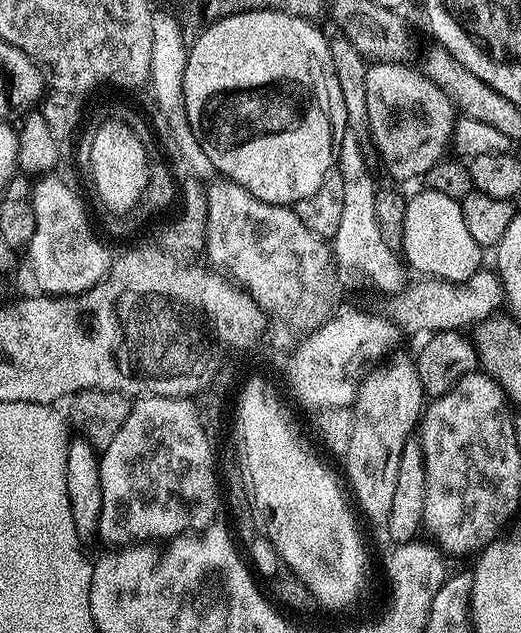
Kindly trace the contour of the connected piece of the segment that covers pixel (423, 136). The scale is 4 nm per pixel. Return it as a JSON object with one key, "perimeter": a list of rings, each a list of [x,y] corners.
{"perimeter":[[[382,61],[367,66],[366,97],[362,104],[366,107],[364,115],[368,120],[370,137],[376,140],[376,149],[388,168],[388,173],[396,181],[423,179],[428,170],[437,162],[445,160],[452,143],[452,130],[456,128],[458,110],[442,95],[442,91],[419,68],[411,69],[411,64],[395,61]]]}

